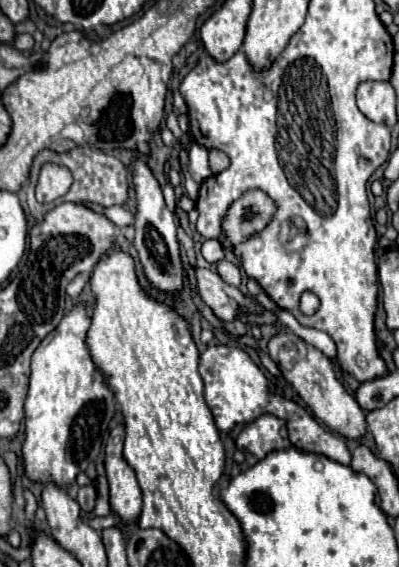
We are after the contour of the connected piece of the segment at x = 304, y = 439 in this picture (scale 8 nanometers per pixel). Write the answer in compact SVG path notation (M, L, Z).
M209 346L199 360L199 374L205 382L205 402L215 418L219 430L229 432L235 424L249 424L263 414L273 414L287 424L289 440L297 450L323 454L339 464L351 462L351 452L343 440L343 436L325 430L303 406L293 400L287 400L281 394L269 390L267 378L263 370L249 358L249 354L237 346Z

